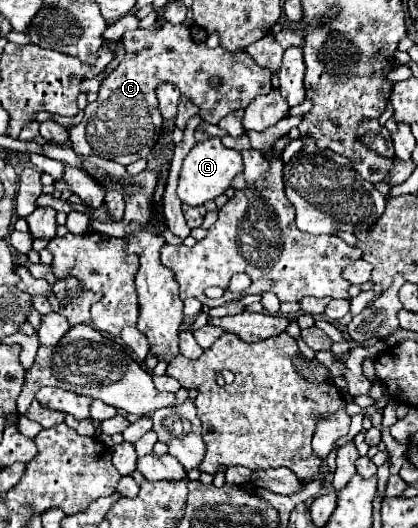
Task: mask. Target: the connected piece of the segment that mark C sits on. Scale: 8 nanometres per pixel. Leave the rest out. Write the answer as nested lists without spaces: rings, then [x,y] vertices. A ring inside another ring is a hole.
[[[164,23],[162,29],[128,31],[128,35],[124,35],[124,49],[126,55],[122,63],[102,81],[98,99],[84,109],[80,125],[70,129],[72,149],[78,155],[96,155],[120,165],[146,157],[160,137],[162,115],[154,93],[160,83],[176,85],[182,95],[200,107],[200,115],[208,123],[218,123],[224,115],[246,109],[252,99],[272,89],[270,71],[258,67],[246,51],[228,53],[222,47],[208,49],[206,43],[192,41],[190,29],[184,25]],[[214,75],[222,79],[218,89],[210,85],[210,77]]]

